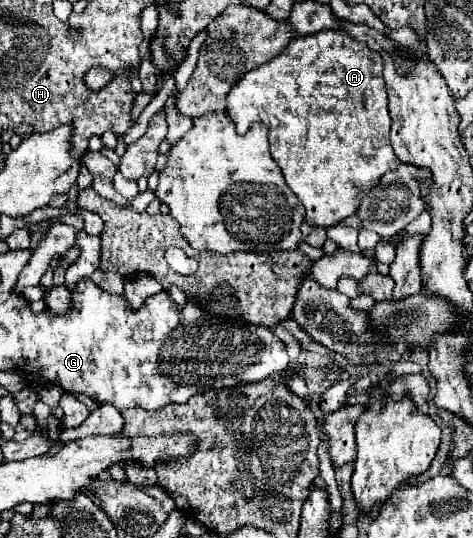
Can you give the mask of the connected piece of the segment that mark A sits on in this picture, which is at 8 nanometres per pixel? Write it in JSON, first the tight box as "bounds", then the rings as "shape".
{"bounds":[226,30,398,228],"shape":[[[324,30],[318,34],[310,34],[310,36],[296,36],[290,40],[290,44],[280,52],[280,56],[274,56],[272,60],[268,60],[266,64],[250,70],[238,84],[234,84],[234,88],[228,92],[226,96],[226,112],[228,116],[234,120],[236,124],[236,132],[242,134],[246,132],[254,122],[264,122],[268,126],[268,134],[270,134],[270,150],[272,150],[272,158],[276,160],[276,164],[282,168],[282,174],[286,178],[286,184],[292,188],[292,192],[300,198],[300,202],[306,208],[306,222],[312,226],[320,226],[320,228],[328,228],[334,226],[336,222],[356,214],[362,198],[370,192],[372,186],[376,186],[382,178],[384,172],[395,170],[398,166],[398,159],[390,144],[390,116],[388,116],[388,94],[384,88],[384,80],[382,80],[382,70],[384,70],[384,62],[382,56],[374,50],[370,50],[364,42],[356,42],[354,38],[346,36],[340,30]]]}

